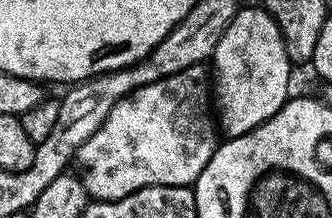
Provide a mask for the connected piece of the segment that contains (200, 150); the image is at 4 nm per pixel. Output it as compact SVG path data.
M197 63L124 97L108 113L104 125L80 145L76 163L82 166L80 178L87 196L94 201L112 201L152 185L190 187L219 142L220 131L212 110L212 75Z

